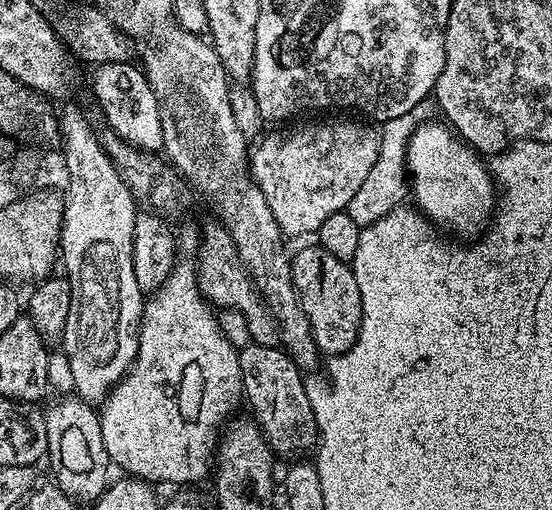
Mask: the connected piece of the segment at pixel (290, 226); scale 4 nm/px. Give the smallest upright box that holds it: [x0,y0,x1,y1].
[248,120,380,237]

